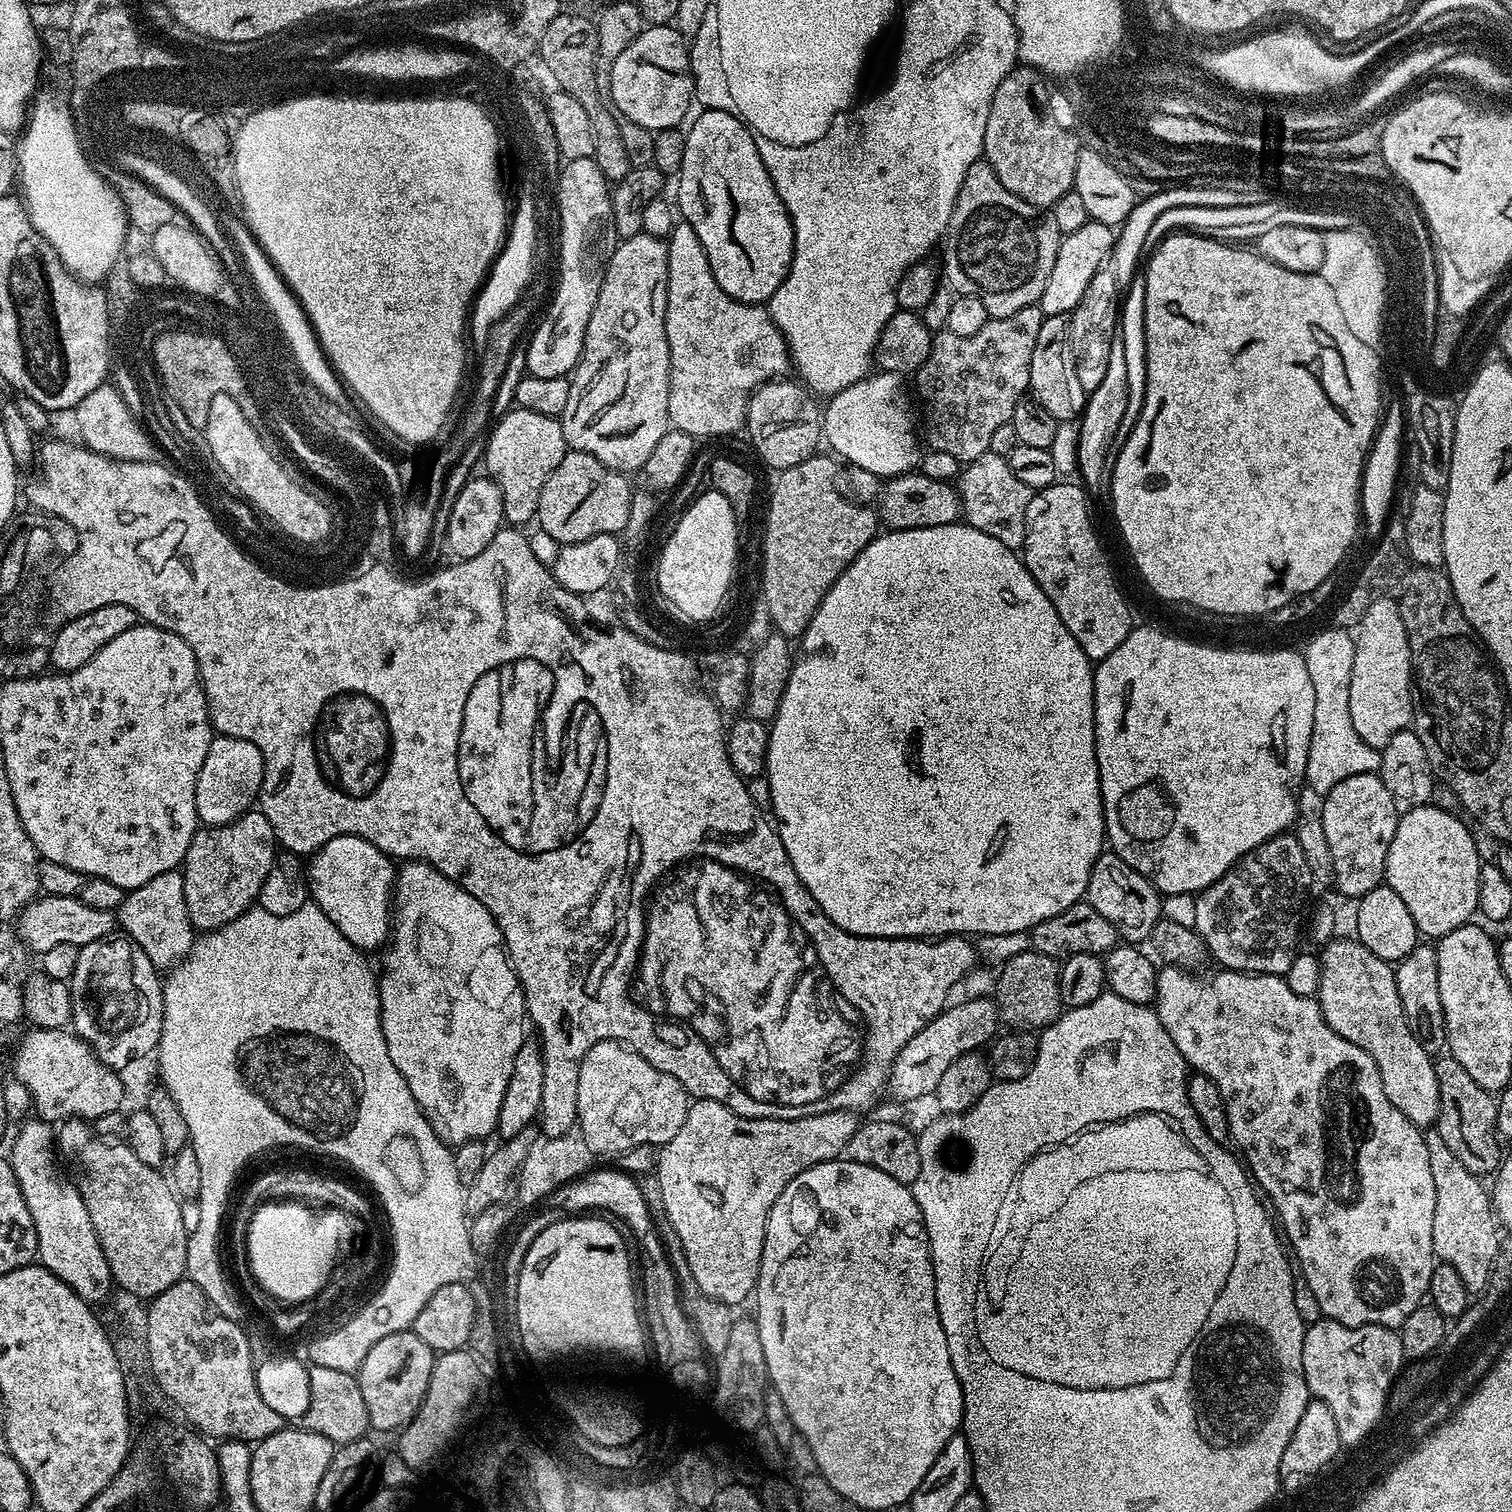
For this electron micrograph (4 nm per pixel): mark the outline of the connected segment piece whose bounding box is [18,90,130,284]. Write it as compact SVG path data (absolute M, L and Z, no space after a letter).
M39 91L22 135L18 144L18 174L33 226L55 247L73 276L84 283L103 283L110 264L121 263L120 251L130 233L128 209L113 185L105 182L91 162L67 97Z

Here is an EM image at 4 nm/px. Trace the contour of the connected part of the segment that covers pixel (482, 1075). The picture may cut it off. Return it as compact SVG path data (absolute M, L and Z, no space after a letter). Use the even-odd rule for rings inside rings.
M409 860L401 863L396 873L394 911L390 917L390 943L383 952L384 973L381 971L378 976L380 1021L382 1034L386 1038L386 1050L390 1050L390 1062L398 1066L398 1074L402 1074L402 1078L406 1078L406 1086L410 1086L410 1094L414 1094L418 1106L424 1111L425 1118L432 1123L432 1129L439 1134L445 1144L459 1146L465 1144L467 1140L488 1138L488 1135L493 1135L496 1129L498 1110L502 1110L502 1094L506 1094L506 1082L510 1082L510 1074L514 1070L514 1054L518 1054L526 1038L524 987L520 985L520 980L512 969L512 961L508 959L500 925L490 914L490 910L486 910L486 906L482 906L482 902L474 898L474 894L470 894L465 888L458 886L424 861Z

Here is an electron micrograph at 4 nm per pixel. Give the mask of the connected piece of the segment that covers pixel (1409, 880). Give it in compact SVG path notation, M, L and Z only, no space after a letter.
M1432 807L1411 808L1397 819L1394 838L1388 843L1384 880L1406 902L1417 933L1421 937L1439 938L1477 915L1482 857L1467 826L1458 817Z

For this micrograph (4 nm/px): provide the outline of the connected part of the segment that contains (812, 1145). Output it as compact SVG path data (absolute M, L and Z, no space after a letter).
M693 1099L688 1105L682 1130L659 1149L655 1157L654 1177L660 1183L660 1204L684 1247L688 1272L697 1284L699 1295L709 1296L729 1306L737 1306L756 1291L762 1266L766 1222L778 1194L802 1170L843 1157L850 1138L858 1127L857 1113L834 1110L793 1120L755 1120L740 1116L717 1100Z

